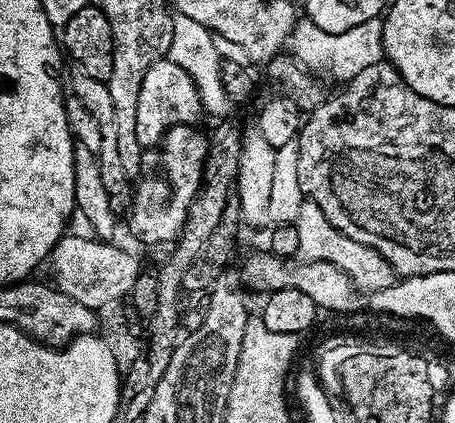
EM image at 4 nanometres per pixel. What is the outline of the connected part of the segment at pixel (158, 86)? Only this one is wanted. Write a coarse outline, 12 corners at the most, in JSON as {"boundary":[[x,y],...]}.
{"boundary":[[166,57],[137,93],[137,141],[158,148],[171,127],[204,115],[197,85]]}

